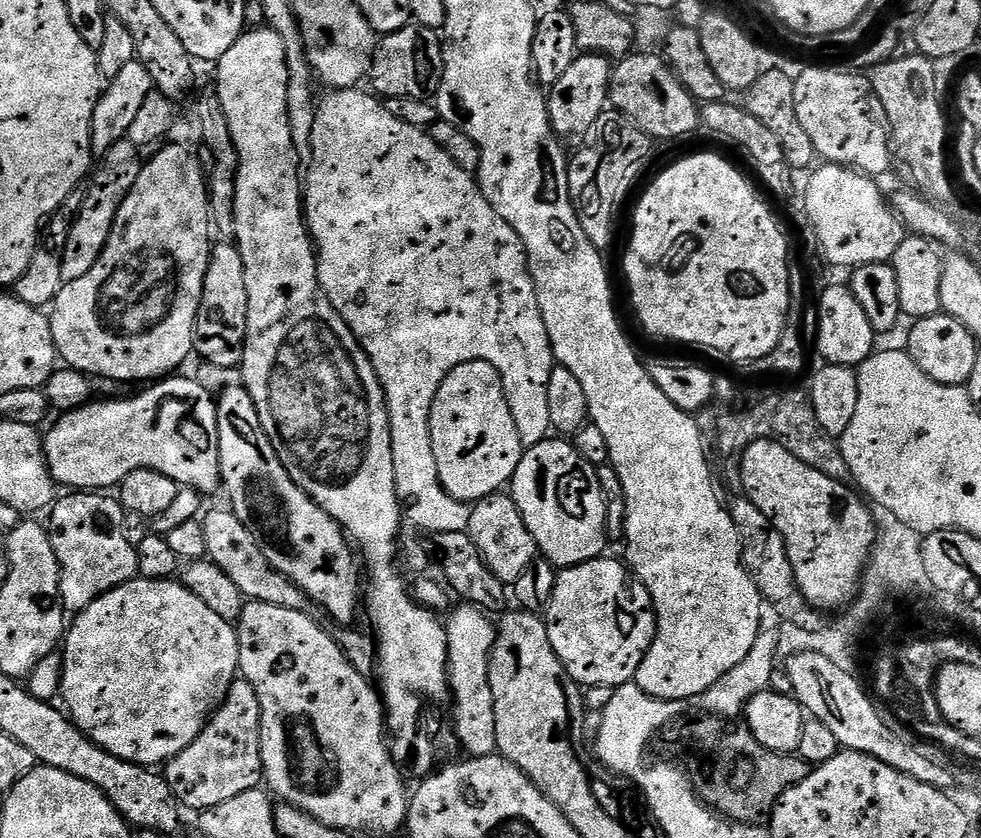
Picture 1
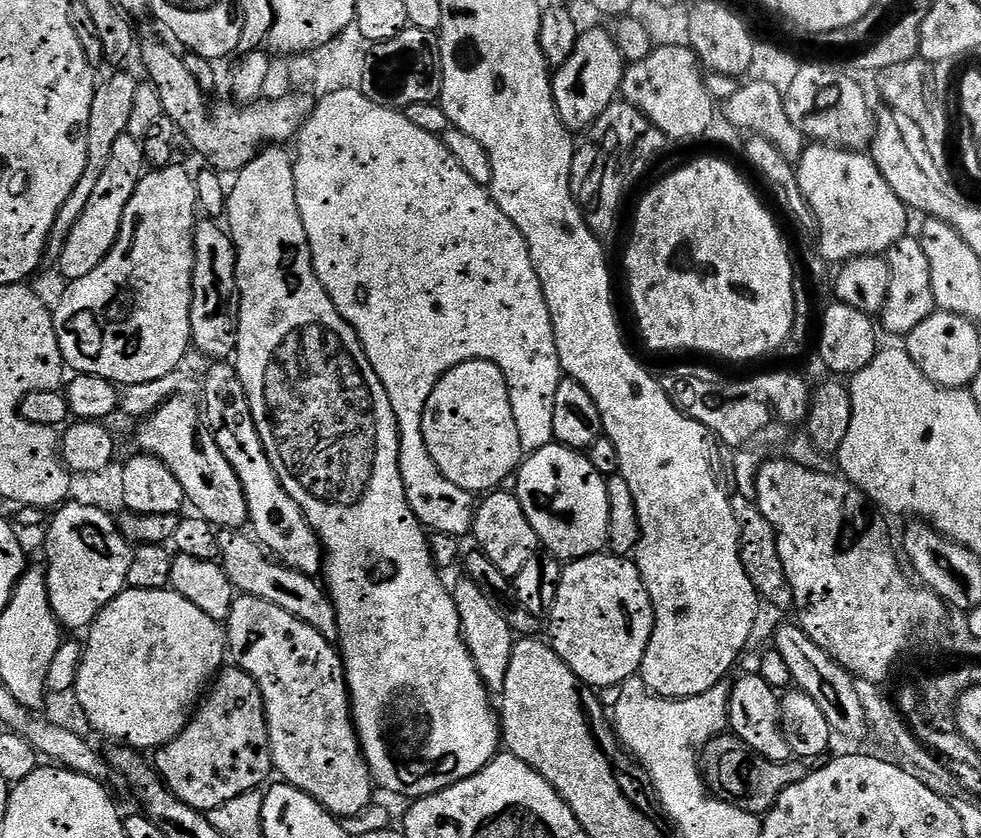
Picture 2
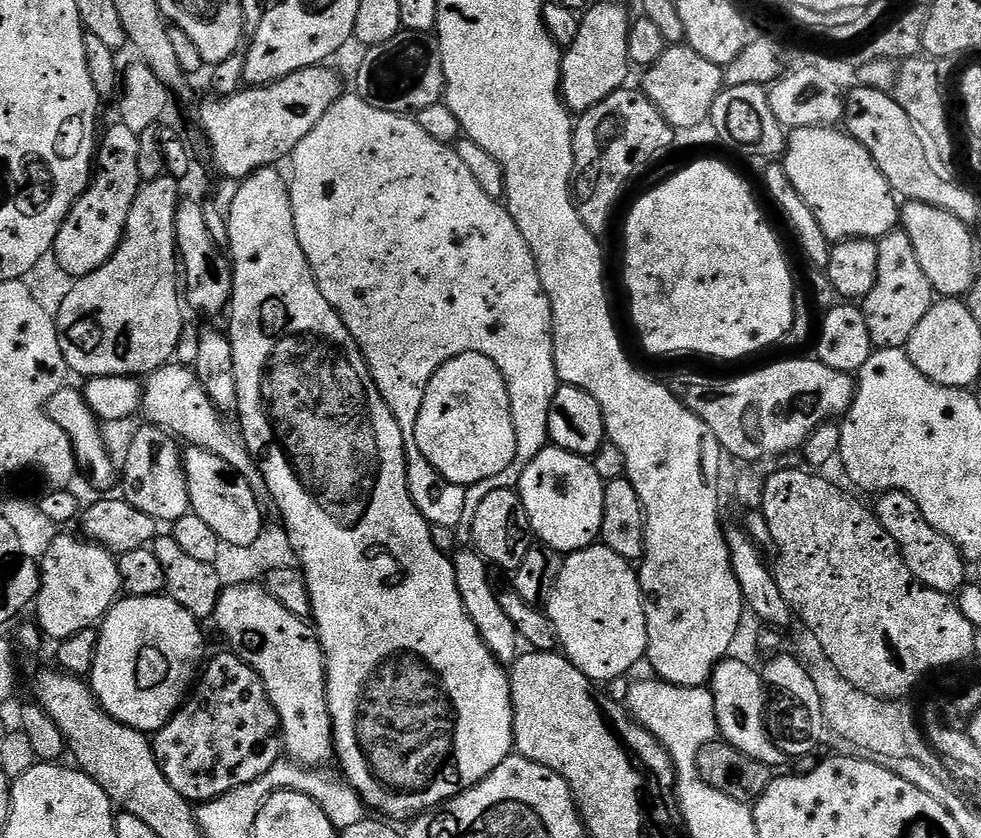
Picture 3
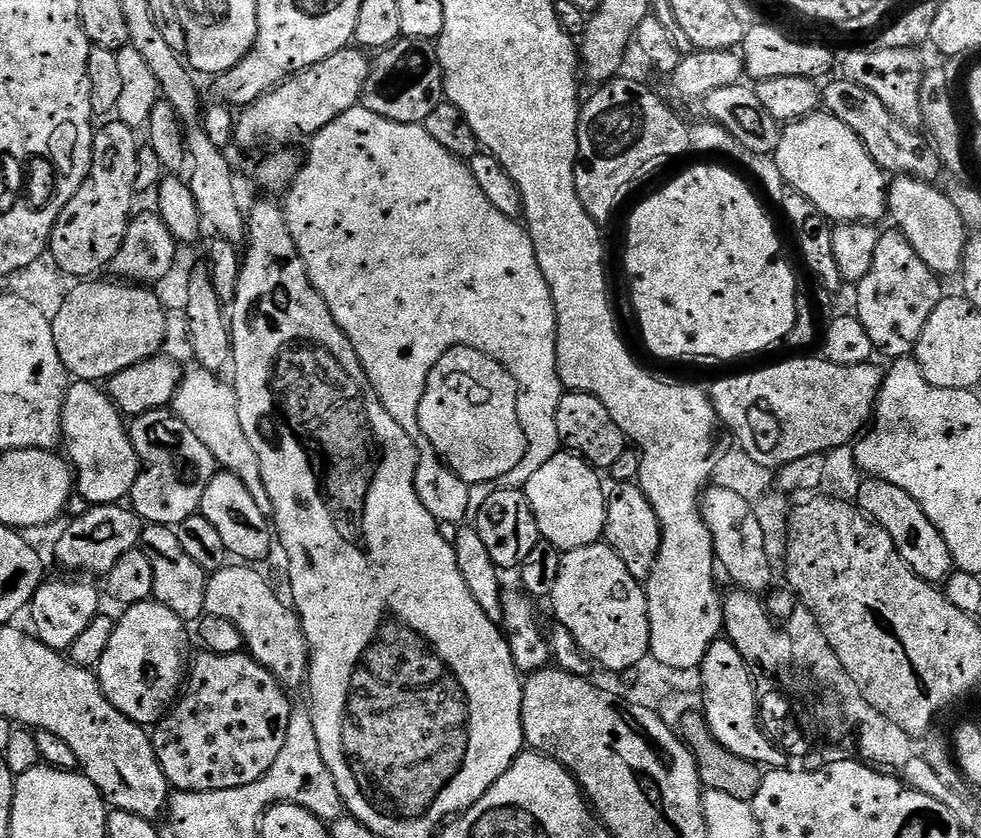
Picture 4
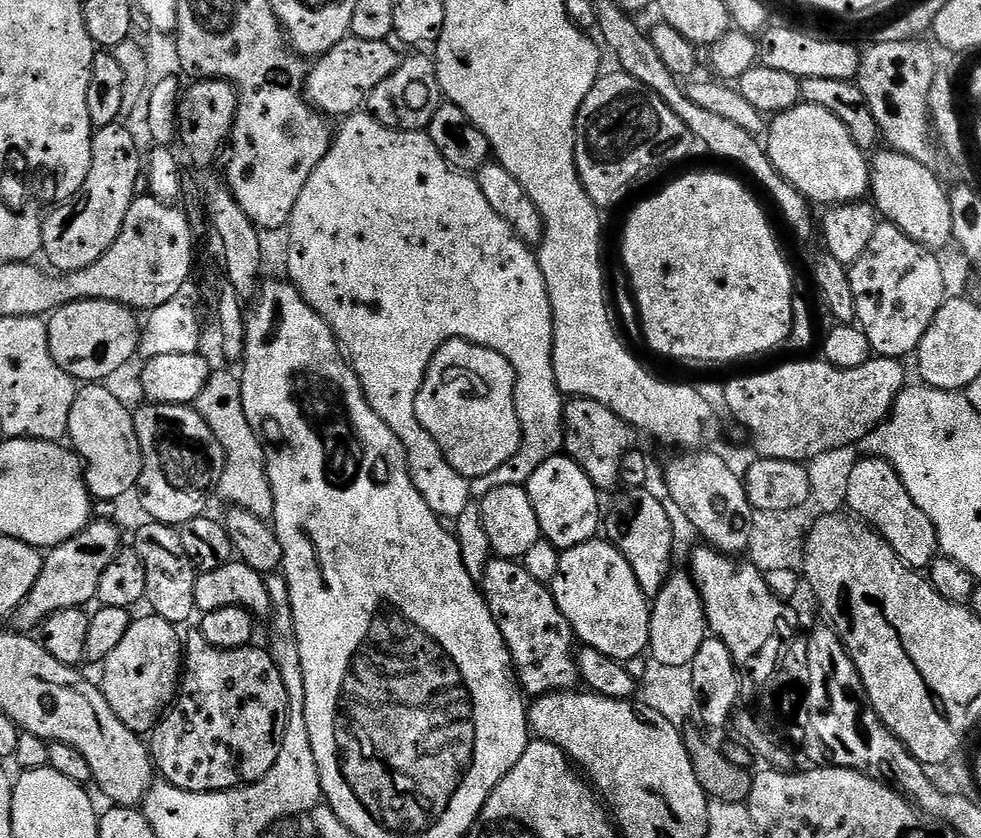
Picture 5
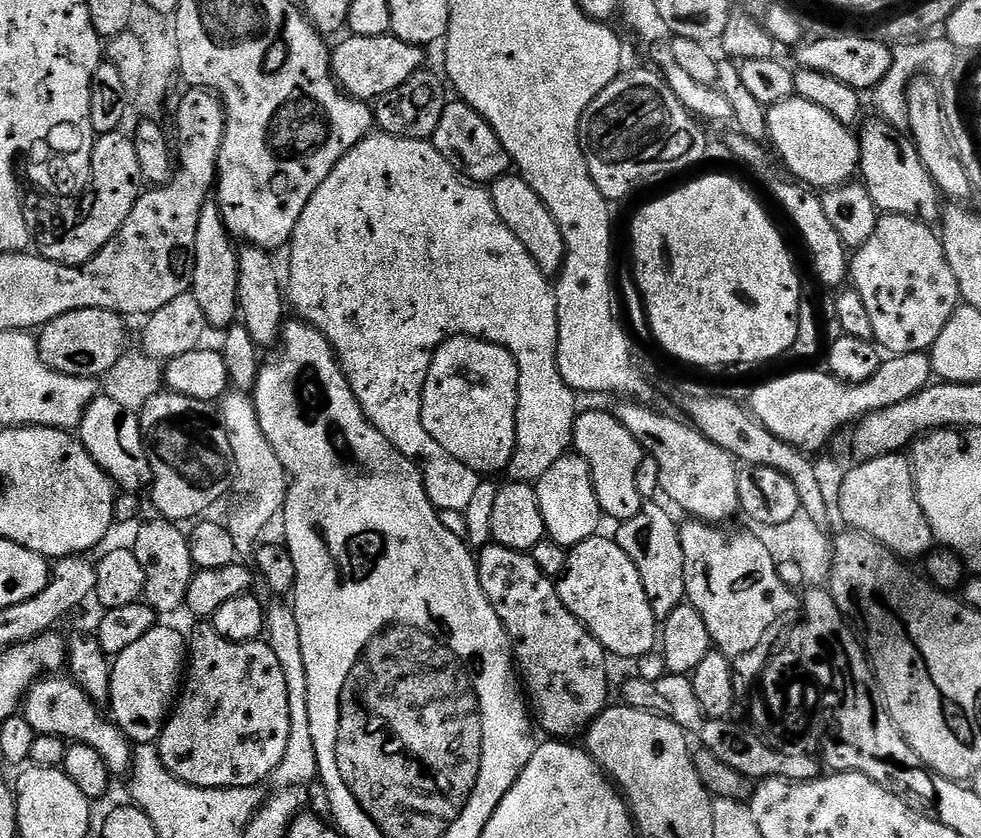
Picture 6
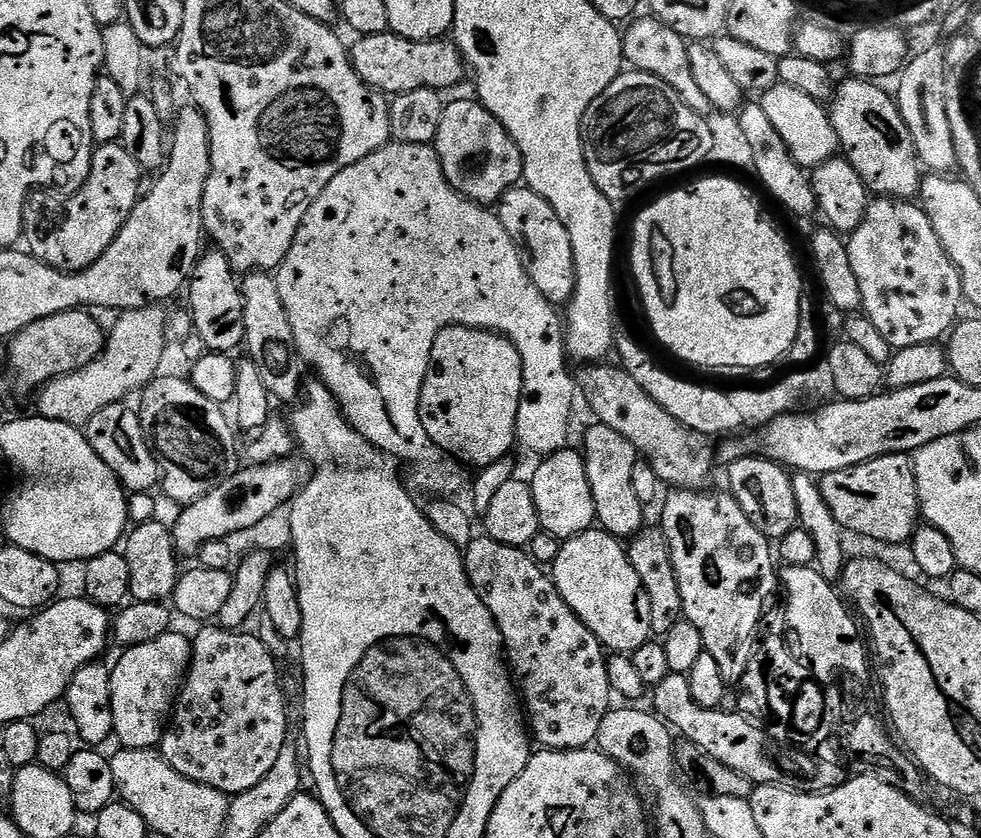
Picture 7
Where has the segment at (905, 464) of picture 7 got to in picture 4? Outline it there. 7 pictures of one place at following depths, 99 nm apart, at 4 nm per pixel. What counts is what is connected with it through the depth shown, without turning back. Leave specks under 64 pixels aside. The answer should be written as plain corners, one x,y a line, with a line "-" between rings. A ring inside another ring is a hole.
868,478
858,490
855,503
868,519
882,526
886,534
890,534
894,546
900,551
900,556
912,567
912,573
918,578
922,578
927,584
940,586
952,575
954,565
950,546
946,546
946,538
938,534
934,522
926,518
922,506
918,506
918,502
914,502
914,498
906,494
906,490
885,480

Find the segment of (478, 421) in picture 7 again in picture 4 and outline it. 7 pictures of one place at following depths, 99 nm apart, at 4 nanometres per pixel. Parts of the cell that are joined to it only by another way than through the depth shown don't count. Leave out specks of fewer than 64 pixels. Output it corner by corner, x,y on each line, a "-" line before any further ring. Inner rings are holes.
452,348
436,363
426,382
426,390
418,406
418,422
430,446
455,476
465,480
469,486
488,484
491,480
510,475
516,467
524,464
528,447
518,414
519,397
520,390
514,378
494,358
473,348

